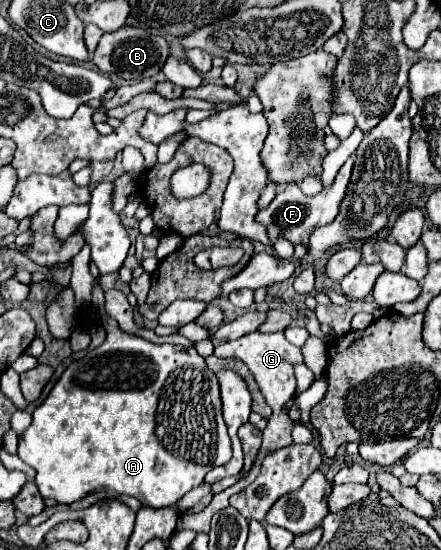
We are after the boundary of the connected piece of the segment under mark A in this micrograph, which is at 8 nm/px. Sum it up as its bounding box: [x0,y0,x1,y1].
[18,282,232,508]

